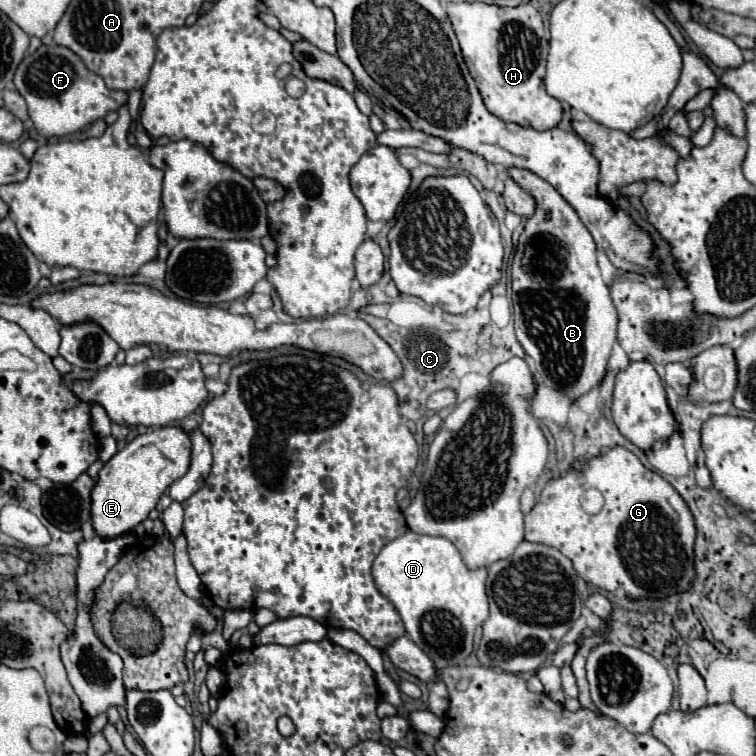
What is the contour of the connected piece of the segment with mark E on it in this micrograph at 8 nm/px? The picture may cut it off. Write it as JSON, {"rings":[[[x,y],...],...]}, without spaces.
{"rings":[[[163,427],[159,431],[147,431],[127,443],[115,457],[111,457],[99,471],[99,479],[91,493],[91,523],[95,535],[121,537],[121,533],[133,531],[155,509],[165,489],[183,477],[189,469],[191,441],[179,427]]]}

